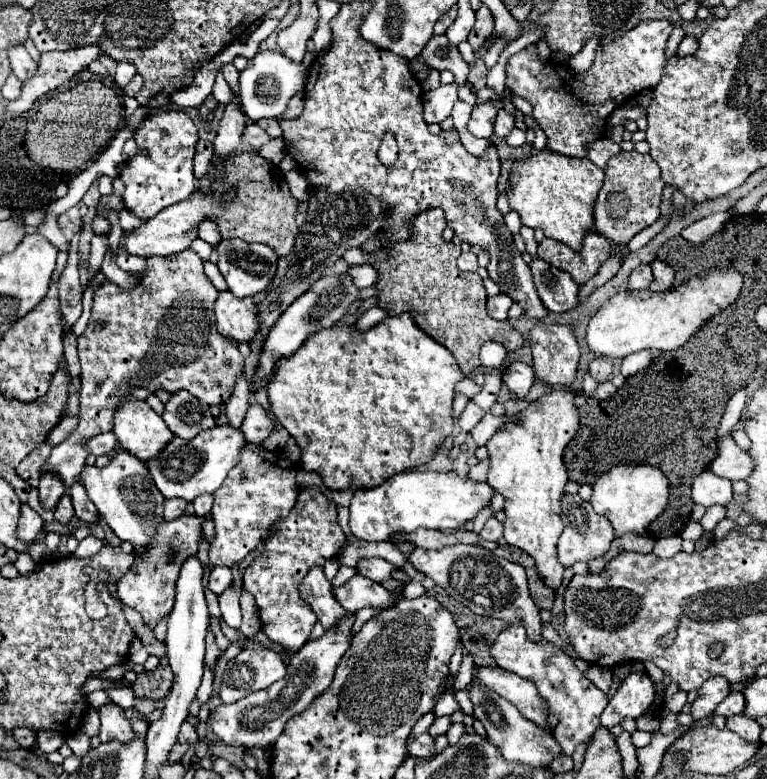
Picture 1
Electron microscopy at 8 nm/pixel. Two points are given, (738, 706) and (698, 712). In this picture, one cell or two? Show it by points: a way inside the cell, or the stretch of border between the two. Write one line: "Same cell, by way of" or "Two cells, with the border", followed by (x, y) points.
Two cells, with the border (714, 714), (714, 710), (716, 710), (718, 704), (720, 704), (722, 700), (725, 700), (726, 696), (728, 696), (728, 694), (730, 694), (731, 691)

